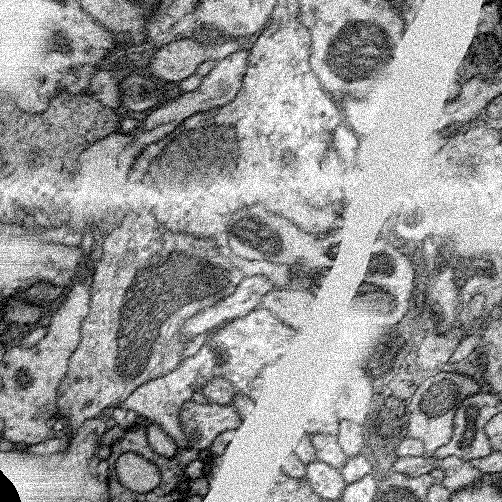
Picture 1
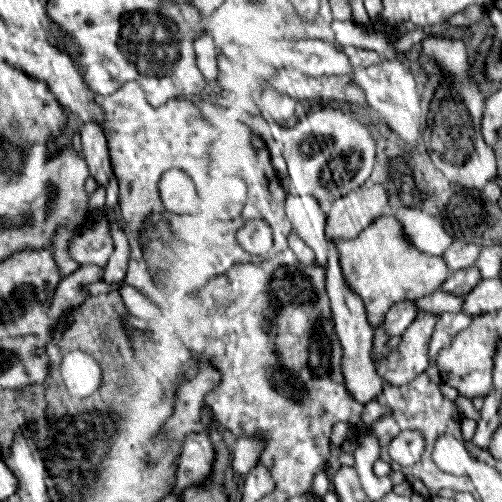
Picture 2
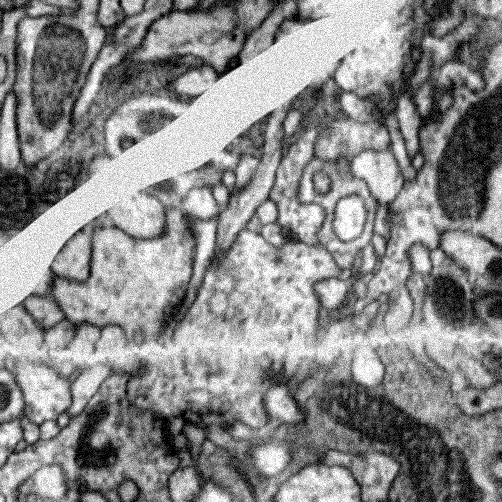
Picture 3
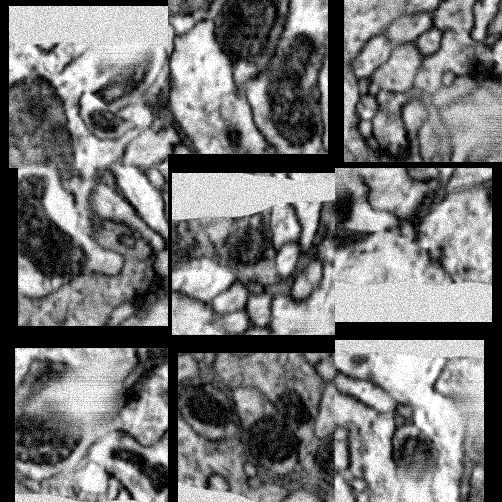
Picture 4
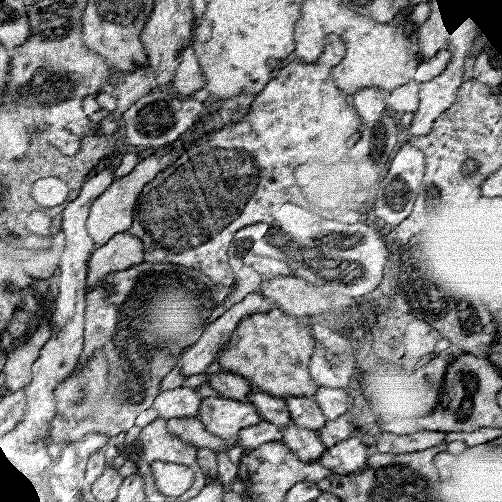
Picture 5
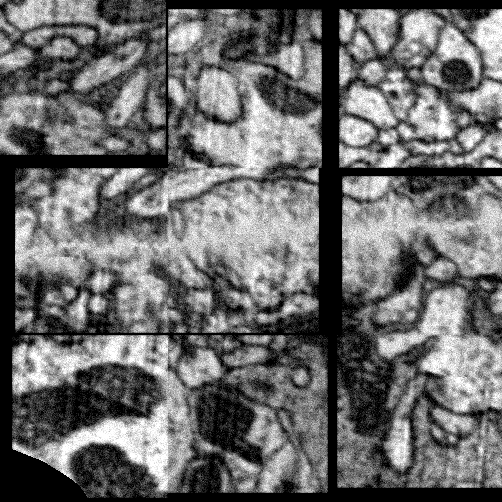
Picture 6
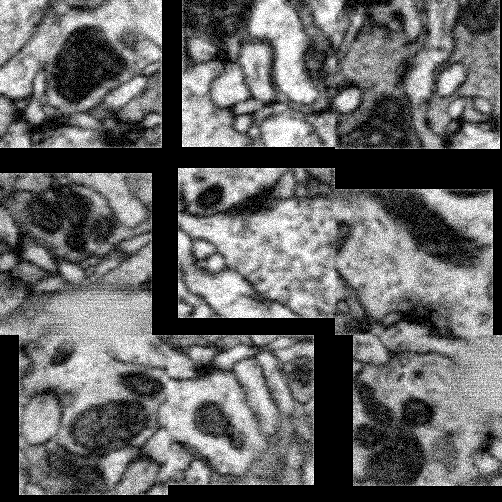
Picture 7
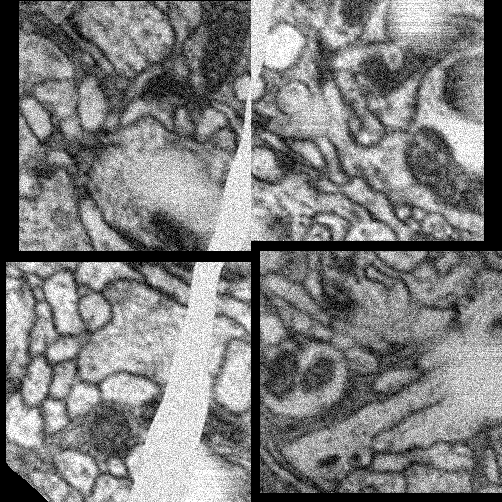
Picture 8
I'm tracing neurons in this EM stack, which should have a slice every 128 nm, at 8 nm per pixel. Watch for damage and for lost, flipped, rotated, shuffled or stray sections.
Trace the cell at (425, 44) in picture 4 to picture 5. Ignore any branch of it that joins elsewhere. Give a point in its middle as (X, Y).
(249, 439)

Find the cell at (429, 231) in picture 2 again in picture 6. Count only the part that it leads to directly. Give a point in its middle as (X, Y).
(289, 58)

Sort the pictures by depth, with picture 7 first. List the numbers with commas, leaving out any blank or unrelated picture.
7, 6, 3, 8, 2, 1, 5, 4

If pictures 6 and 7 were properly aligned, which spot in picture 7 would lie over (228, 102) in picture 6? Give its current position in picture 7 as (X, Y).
(66, 395)

